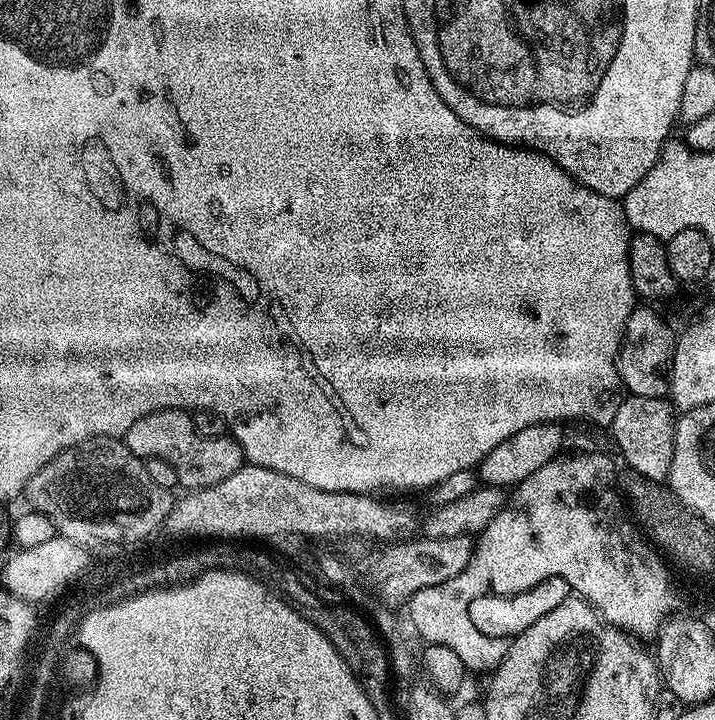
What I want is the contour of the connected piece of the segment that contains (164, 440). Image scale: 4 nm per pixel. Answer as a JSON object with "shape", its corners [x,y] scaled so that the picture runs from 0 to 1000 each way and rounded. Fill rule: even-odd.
{"shape":[[[234,567],[204,575],[204,581],[193,581],[193,586],[187,586],[187,592],[182,592],[182,597],[176,597],[171,610],[175,619],[200,640],[210,636],[227,636],[227,642],[235,643],[243,651],[243,658],[249,658],[249,674],[257,681],[299,675],[305,669],[322,664],[322,658],[327,658],[334,650],[340,650],[344,643],[341,626],[331,611],[324,610],[323,604],[319,603],[284,606],[271,592],[269,572],[256,567]]]}

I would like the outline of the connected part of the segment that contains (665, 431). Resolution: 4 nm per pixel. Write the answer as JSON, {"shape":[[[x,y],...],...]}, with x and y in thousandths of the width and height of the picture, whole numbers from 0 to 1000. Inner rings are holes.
{"shape":[[[883,547],[867,556],[864,569],[853,590],[856,606],[873,632],[873,644],[910,667],[936,665],[943,636],[943,608],[948,578],[941,563],[927,550],[898,553]]]}

